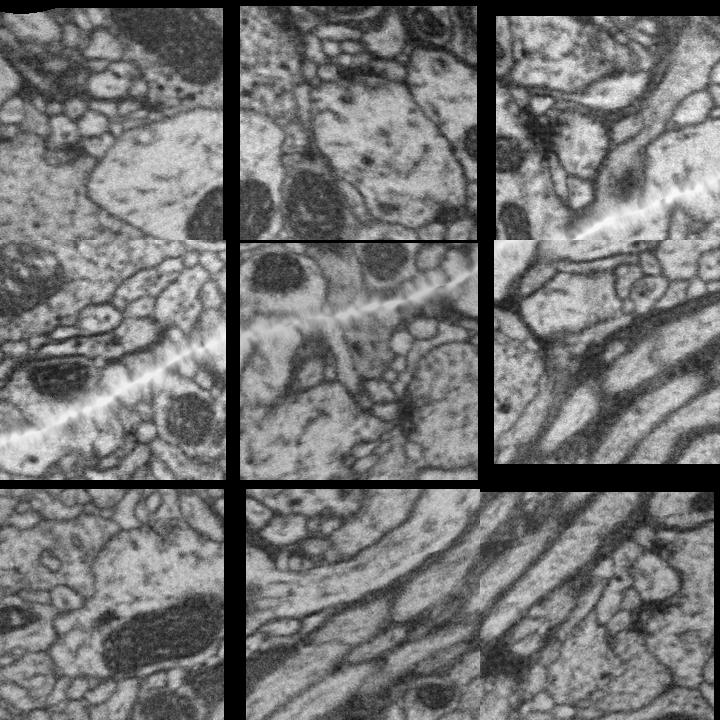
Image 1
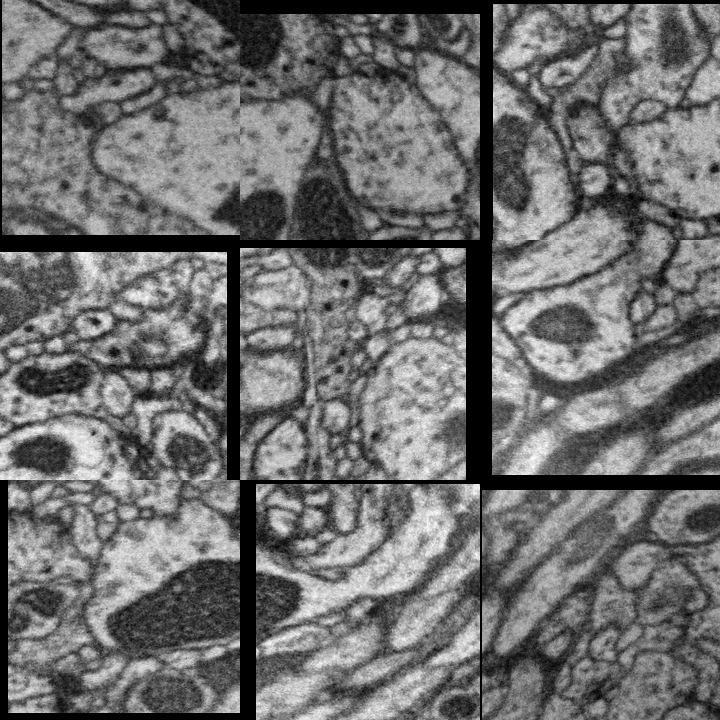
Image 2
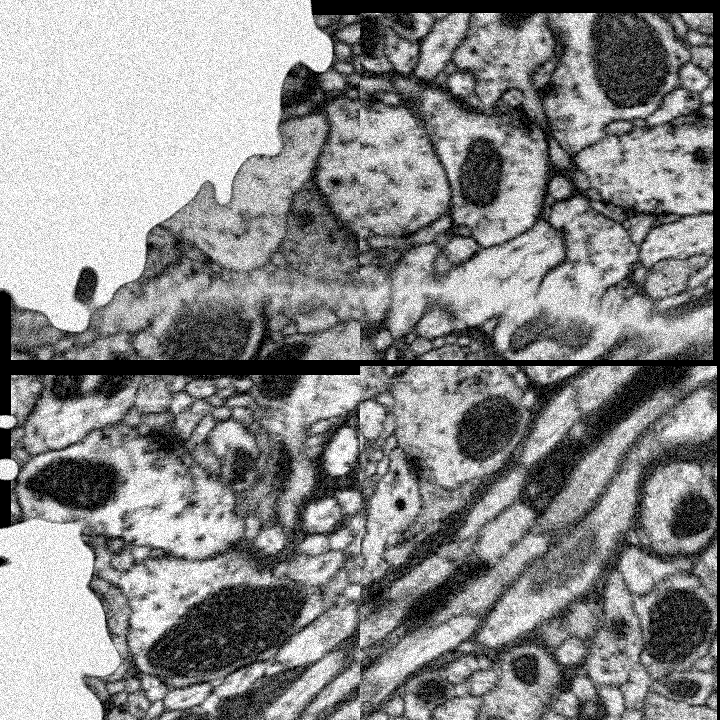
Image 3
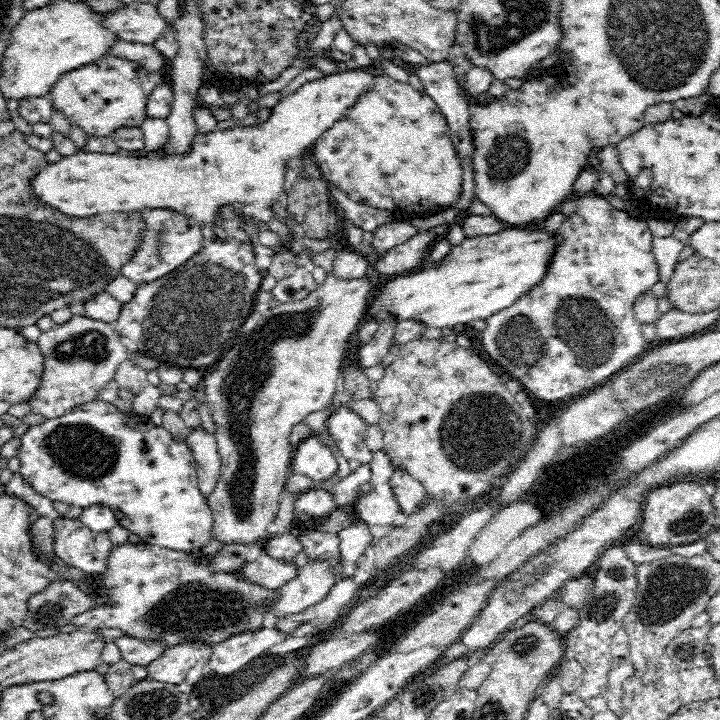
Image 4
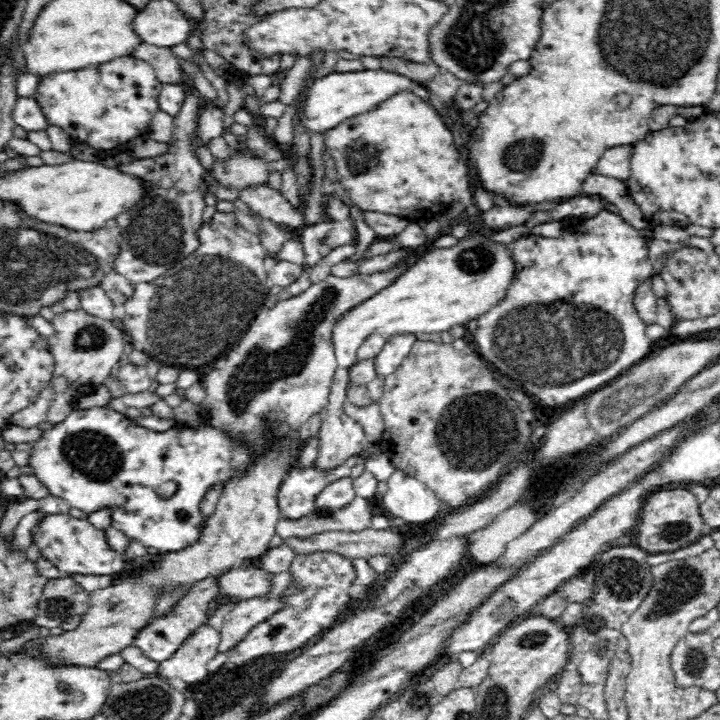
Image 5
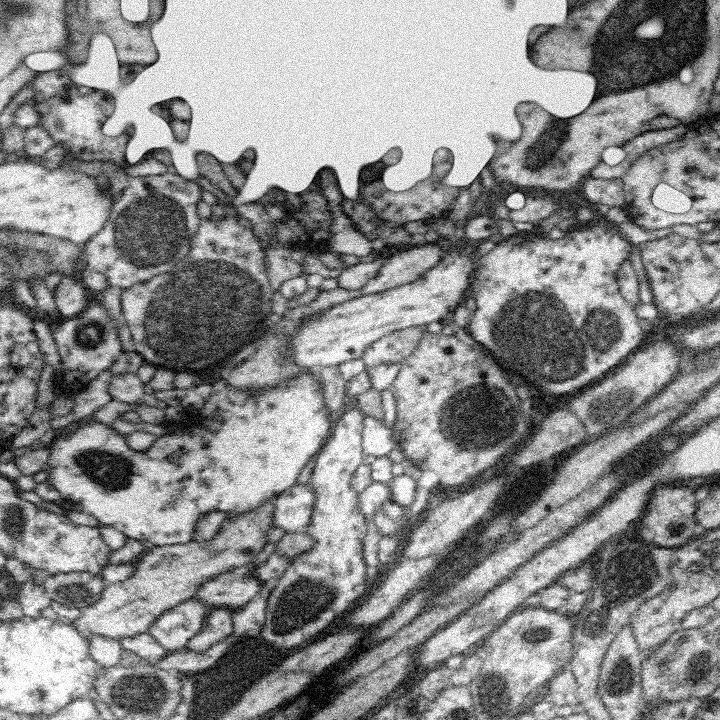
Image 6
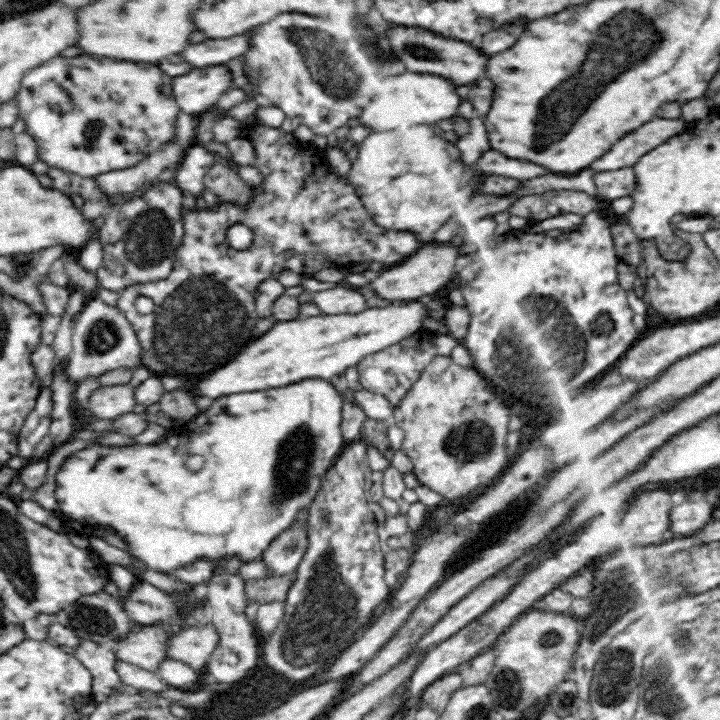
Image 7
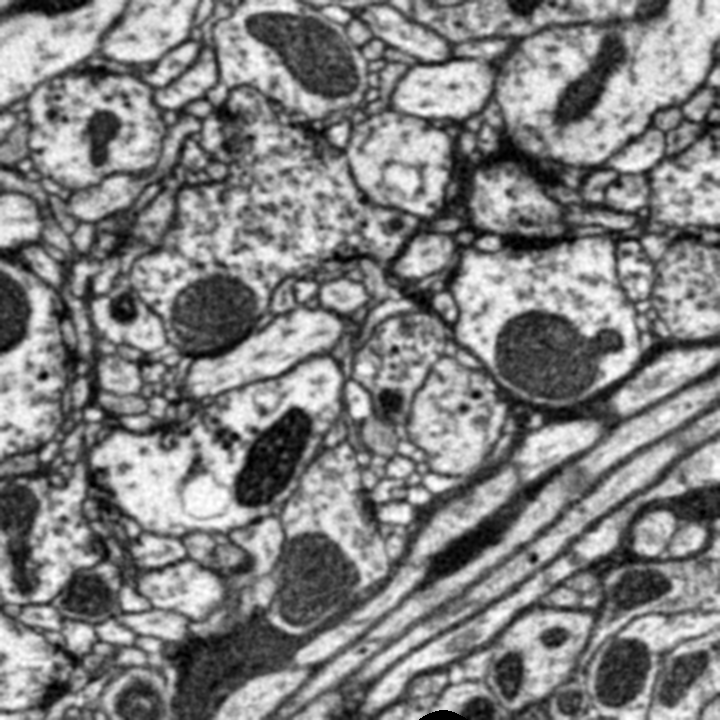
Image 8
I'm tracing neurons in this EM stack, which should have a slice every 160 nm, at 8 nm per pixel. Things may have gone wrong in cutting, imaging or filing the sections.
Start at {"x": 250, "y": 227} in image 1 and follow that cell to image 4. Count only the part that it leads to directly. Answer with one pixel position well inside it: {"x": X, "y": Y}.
{"x": 244, "y": 165}

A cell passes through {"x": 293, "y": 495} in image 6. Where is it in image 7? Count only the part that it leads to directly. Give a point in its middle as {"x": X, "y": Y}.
{"x": 286, "y": 552}

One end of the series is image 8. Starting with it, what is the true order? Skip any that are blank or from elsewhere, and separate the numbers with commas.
8, 7, 6, 5, 4, 3, 2, 1

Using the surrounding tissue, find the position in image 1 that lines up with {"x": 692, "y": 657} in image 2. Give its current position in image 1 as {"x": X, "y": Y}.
{"x": 681, "y": 649}

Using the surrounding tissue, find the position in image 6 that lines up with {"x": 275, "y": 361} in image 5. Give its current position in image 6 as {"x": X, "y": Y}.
{"x": 281, "y": 362}

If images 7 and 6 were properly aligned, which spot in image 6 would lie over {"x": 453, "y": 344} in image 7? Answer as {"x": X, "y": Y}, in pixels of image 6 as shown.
{"x": 452, "y": 326}

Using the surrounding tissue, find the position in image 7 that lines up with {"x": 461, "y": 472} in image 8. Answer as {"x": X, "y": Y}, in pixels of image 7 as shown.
{"x": 458, "y": 481}

